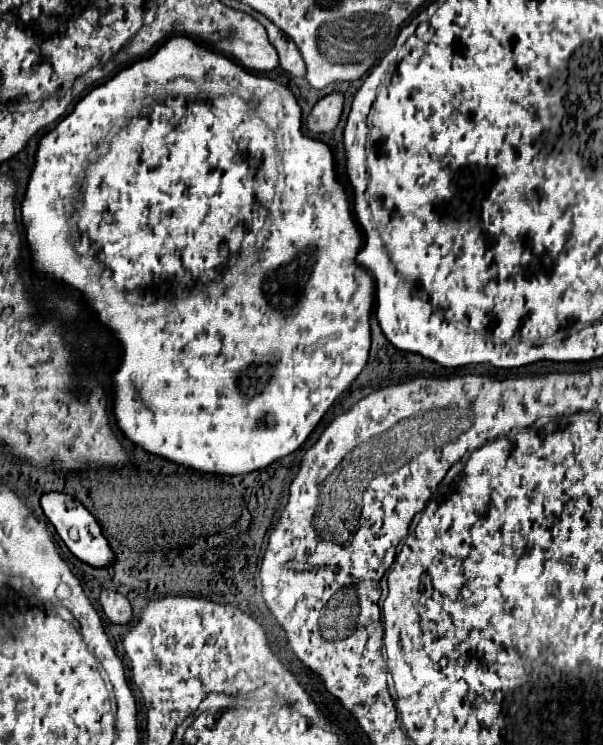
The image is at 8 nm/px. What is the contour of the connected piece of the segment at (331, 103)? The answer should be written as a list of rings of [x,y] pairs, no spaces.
[[[334,91],[334,93],[322,97],[314,105],[312,113],[308,115],[308,121],[306,121],[308,129],[312,133],[328,133],[328,131],[332,131],[340,121],[342,107],[344,107],[344,95],[342,93]]]

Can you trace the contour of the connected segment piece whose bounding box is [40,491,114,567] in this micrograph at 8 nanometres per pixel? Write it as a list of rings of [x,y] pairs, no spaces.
[[[50,491],[50,493],[44,493],[42,499],[40,499],[40,505],[44,509],[44,515],[50,519],[50,523],[54,525],[56,533],[60,535],[60,539],[66,543],[66,547],[82,561],[86,561],[88,565],[94,565],[94,567],[104,567],[108,563],[112,563],[114,555],[110,551],[110,545],[108,541],[104,539],[96,519],[84,509],[84,505],[76,503],[72,509],[66,507],[66,499],[68,495],[66,493],[58,493],[58,491]]]

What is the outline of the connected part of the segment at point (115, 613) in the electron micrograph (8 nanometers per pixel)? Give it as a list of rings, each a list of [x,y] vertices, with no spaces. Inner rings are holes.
[[[104,589],[100,593],[100,605],[112,623],[128,623],[132,619],[132,607],[128,599],[116,591]]]

